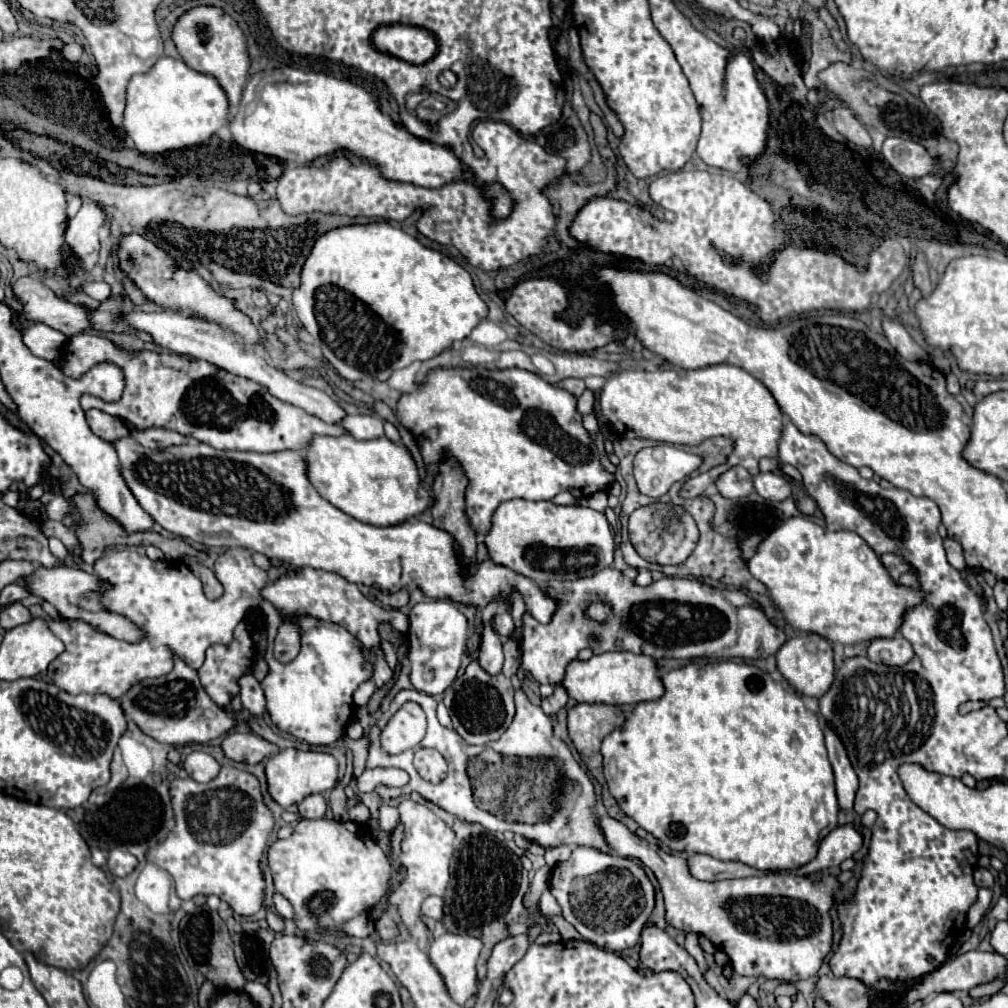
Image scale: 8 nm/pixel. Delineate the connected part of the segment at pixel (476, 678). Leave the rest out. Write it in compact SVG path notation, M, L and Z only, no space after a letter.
M472 661L464 675L444 691L444 705L452 717L454 731L470 745L486 745L496 741L512 723L514 717L514 687L508 677L488 675L478 661Z

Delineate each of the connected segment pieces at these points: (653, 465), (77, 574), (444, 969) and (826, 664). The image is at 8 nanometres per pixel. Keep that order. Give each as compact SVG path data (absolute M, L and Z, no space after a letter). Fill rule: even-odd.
M662 443L638 451L634 459L634 477L644 495L658 499L668 493L676 481L686 479L700 463L702 459L686 453L684 447Z
M38 565L34 575L28 577L28 591L52 603L64 619L86 621L88 625L96 627L96 631L104 631L106 635L112 635L128 643L140 643L140 639L144 639L144 631L140 631L136 623L132 623L130 619L124 619L122 615L112 615L110 611L104 611L104 605L100 603L100 591L104 591L104 583L100 583L96 575L90 575L80 569L68 569L64 565L56 569L44 569Z
M446 933L434 939L428 949L430 963L438 969L448 989L448 995L458 1005L464 1005L478 991L476 961L480 949L480 939L454 933Z
M804 635L788 639L776 653L776 661L784 679L802 695L822 697L834 681L834 651L832 645L820 635Z

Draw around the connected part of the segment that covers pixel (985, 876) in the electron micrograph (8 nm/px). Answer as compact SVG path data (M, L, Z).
M977 867L973 873L975 884L978 887L992 887L995 879L991 872L984 867Z

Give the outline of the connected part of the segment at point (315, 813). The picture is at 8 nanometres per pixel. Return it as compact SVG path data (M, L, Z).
M308 795L298 803L298 813L302 819L324 819L326 801L322 795Z

